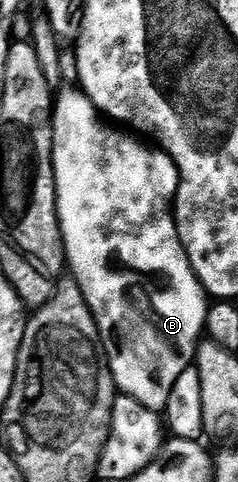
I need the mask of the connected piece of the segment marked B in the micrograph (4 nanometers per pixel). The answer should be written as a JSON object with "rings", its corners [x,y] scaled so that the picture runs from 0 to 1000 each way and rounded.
{"rings":[[[273,178],[252,185],[261,191],[235,201],[223,237],[239,450],[265,459],[256,483],[282,500],[282,539],[294,550],[332,546],[345,523],[374,550],[345,560],[336,579],[441,581],[429,589],[366,589],[361,583],[340,589],[340,608],[412,649],[475,656],[487,647],[542,645],[542,697],[500,699],[492,722],[441,724],[496,815],[567,826],[567,834],[622,846],[689,851],[752,776],[815,753],[887,629],[744,483],[735,417],[761,363],[706,315],[538,282],[559,280],[538,272],[504,274],[399,222],[387,205],[324,183]]]}

